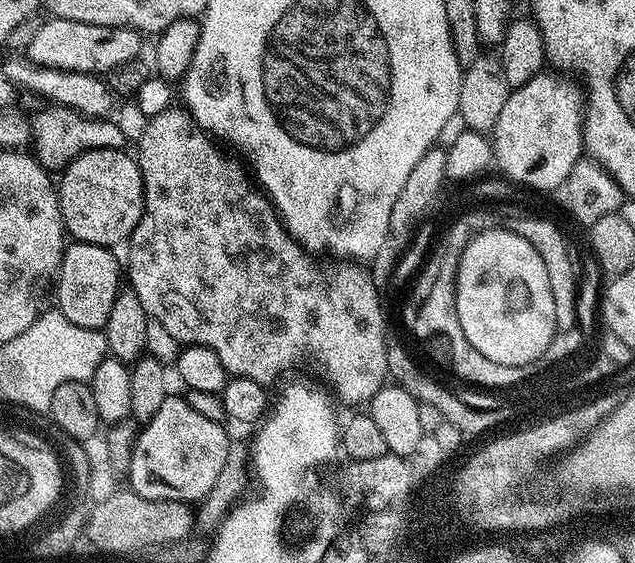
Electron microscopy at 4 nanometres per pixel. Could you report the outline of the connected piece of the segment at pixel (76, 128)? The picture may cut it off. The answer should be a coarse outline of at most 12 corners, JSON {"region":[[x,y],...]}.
{"region":[[46,105],[31,150],[50,172],[88,150],[125,150],[112,117]]}

